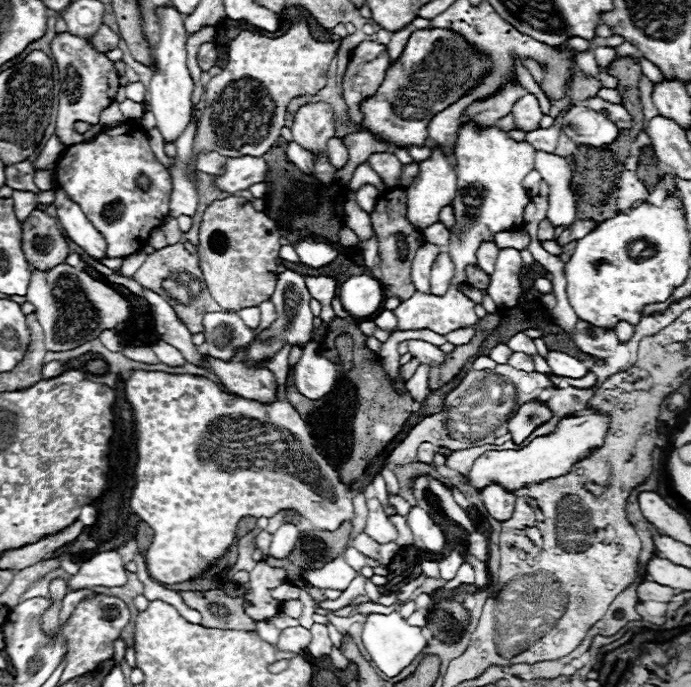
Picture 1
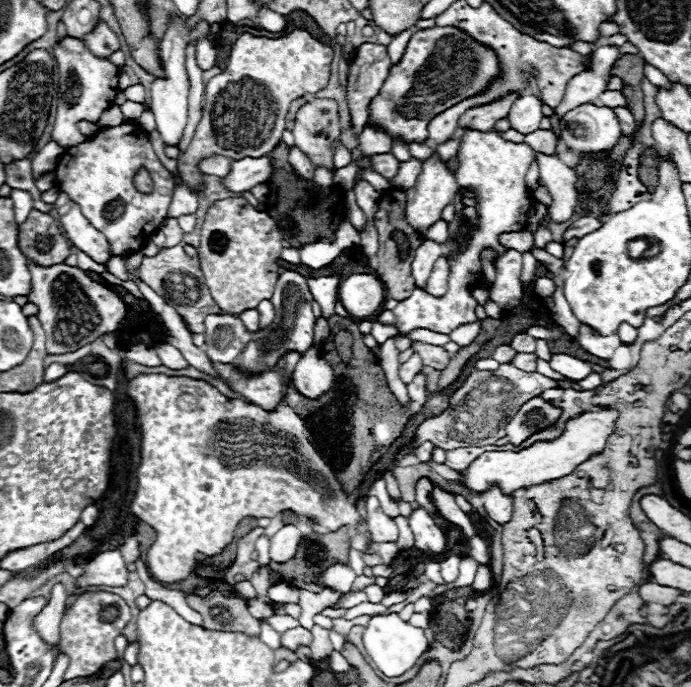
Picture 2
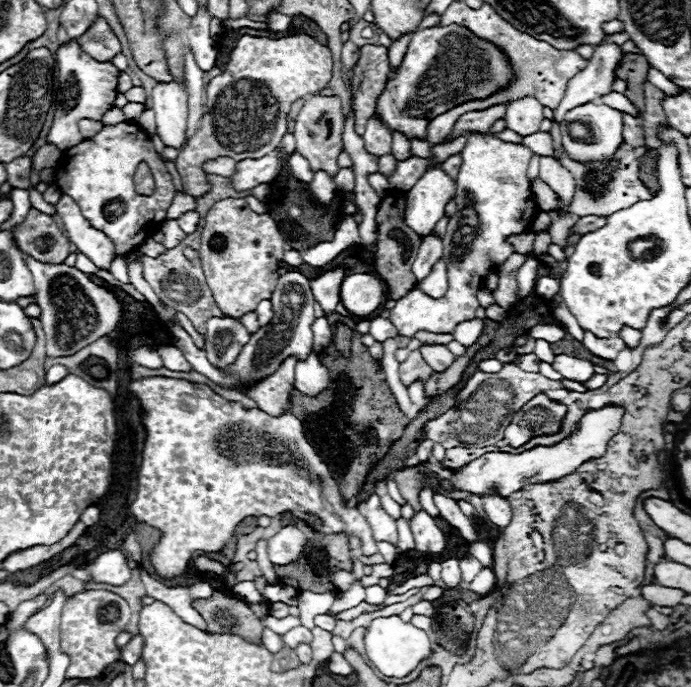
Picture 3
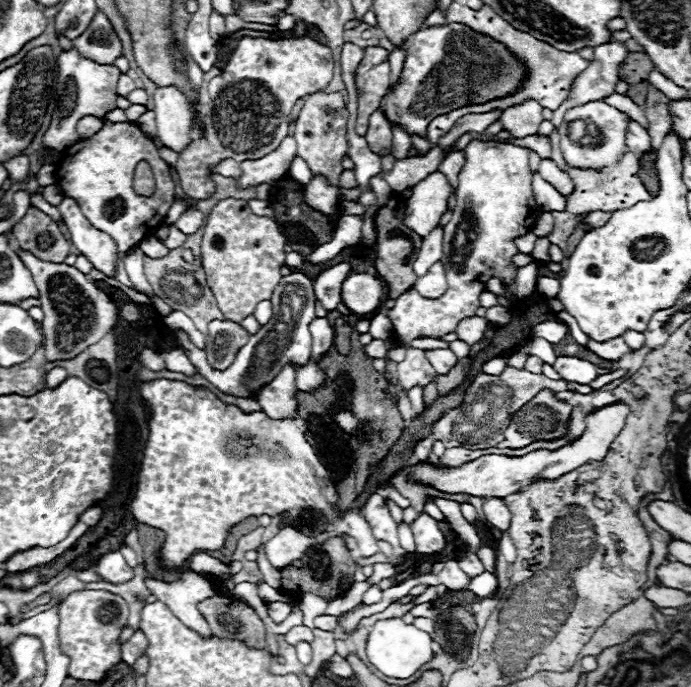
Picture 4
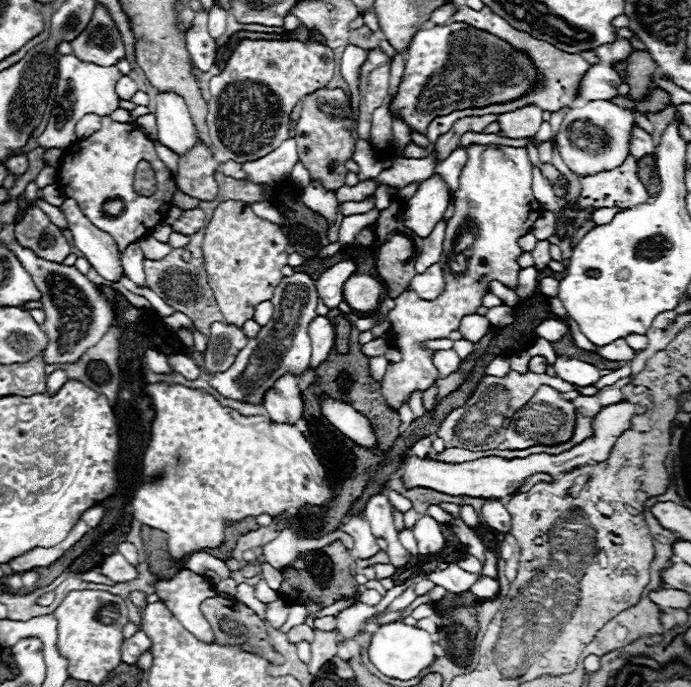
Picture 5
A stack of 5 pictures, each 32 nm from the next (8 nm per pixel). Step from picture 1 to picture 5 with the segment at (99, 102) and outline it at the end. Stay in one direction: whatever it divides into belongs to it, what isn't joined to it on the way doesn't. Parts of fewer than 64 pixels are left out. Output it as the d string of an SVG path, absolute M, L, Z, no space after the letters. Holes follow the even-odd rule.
M74 54L58 58L58 82L56 82L56 108L52 110L52 120L48 120L46 130L36 138L40 148L68 148L68 144L76 142L74 128L78 120L90 112L98 116L112 114L120 108L120 98L114 92L116 82L122 72L116 66L96 66L92 62L80 62Z

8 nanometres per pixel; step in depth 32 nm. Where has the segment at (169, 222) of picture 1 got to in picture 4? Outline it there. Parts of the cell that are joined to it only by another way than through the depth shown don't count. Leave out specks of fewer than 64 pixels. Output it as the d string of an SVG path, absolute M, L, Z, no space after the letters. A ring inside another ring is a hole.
M174 223L165 224L165 226L168 228L169 233L167 239L163 243L166 244L168 248L174 249L180 247L187 240L187 235L180 232Z

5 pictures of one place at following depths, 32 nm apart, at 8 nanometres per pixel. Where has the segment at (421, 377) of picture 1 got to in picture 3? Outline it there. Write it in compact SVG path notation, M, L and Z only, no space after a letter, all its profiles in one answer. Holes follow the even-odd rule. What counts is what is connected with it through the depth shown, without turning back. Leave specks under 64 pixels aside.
M412 384L408 386L408 395L412 404L416 404L418 410L422 410L426 406L426 398L424 398L424 384Z

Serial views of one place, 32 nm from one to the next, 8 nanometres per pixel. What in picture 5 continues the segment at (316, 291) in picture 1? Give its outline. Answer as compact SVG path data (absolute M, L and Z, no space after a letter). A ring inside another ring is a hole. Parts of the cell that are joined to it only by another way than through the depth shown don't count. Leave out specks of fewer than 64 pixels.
M342 260L322 272L322 276L316 280L318 296L324 300L328 308L336 308L344 300L344 282L356 272L354 260Z

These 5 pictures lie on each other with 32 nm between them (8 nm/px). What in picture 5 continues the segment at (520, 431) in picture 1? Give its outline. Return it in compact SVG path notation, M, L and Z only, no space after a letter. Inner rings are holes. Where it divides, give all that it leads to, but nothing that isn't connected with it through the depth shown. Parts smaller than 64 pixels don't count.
M542 384L536 394L520 408L514 412L514 418L510 420L506 428L506 446L508 450L524 450L536 444L546 444L546 446L556 446L562 442L572 440L576 428L576 408L570 400L562 398L562 392L554 390L552 386Z

